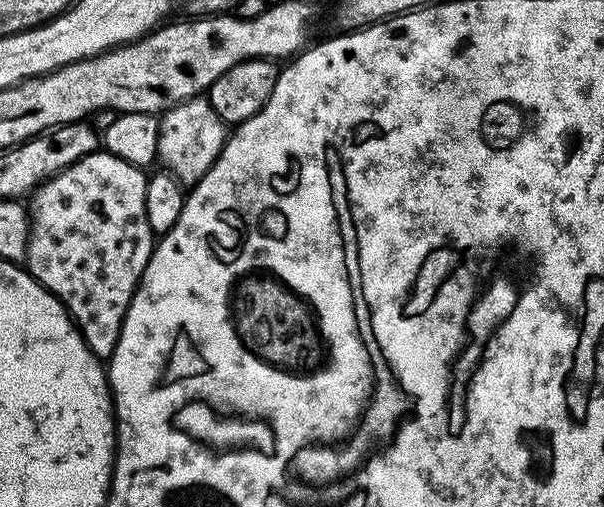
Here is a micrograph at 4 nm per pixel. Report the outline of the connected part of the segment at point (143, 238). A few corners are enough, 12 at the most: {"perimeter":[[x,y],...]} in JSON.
{"perimeter":[[96,151],[29,201],[25,268],[100,359],[157,244],[148,174]]}

